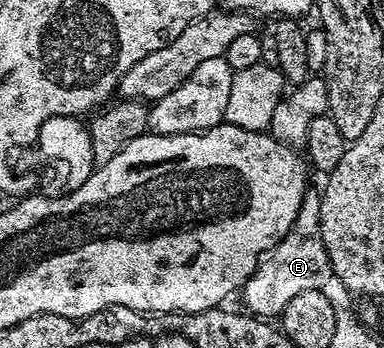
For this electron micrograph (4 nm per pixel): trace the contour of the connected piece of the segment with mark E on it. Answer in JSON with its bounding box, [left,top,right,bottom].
[240,188,332,320]

